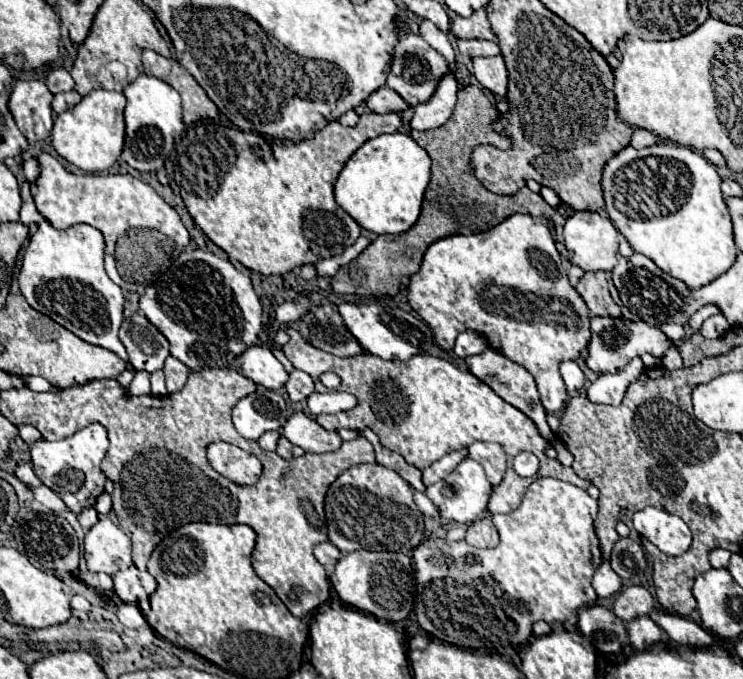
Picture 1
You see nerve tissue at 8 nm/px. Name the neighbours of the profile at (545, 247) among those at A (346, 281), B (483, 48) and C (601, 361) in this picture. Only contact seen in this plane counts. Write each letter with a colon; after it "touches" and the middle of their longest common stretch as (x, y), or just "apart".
A: touches (468, 234)
B: apart
C: touches (591, 332)

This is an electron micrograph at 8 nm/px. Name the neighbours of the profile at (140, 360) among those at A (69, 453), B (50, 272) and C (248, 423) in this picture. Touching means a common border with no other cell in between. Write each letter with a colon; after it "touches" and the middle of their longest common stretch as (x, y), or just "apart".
A: apart
B: touches (120, 340)
C: apart

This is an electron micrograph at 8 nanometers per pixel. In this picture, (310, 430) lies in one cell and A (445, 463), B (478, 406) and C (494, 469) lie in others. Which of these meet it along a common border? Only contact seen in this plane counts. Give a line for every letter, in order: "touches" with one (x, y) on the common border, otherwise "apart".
A: apart
B: touches (322, 426)
C: apart

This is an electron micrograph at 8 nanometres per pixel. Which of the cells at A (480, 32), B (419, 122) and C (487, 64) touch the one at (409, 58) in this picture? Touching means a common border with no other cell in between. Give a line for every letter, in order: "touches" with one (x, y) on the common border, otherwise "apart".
A: apart
B: touches (434, 89)
C: apart

